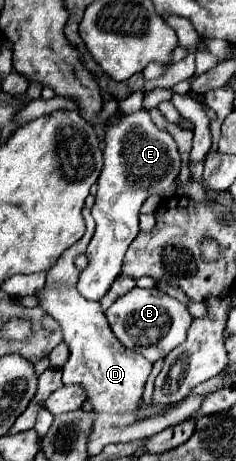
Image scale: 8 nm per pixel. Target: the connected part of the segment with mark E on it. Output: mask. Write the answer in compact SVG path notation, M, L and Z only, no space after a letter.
M144 109L130 115L120 115L116 117L116 121L108 121L102 153L104 167L98 177L98 193L96 203L92 207L92 217L96 219L96 233L86 251L90 263L78 279L80 295L92 301L100 301L114 283L114 279L120 275L124 253L140 233L138 217L142 203L150 195L174 195L174 181L182 165L174 137L168 131L158 129L152 123L148 111Z

